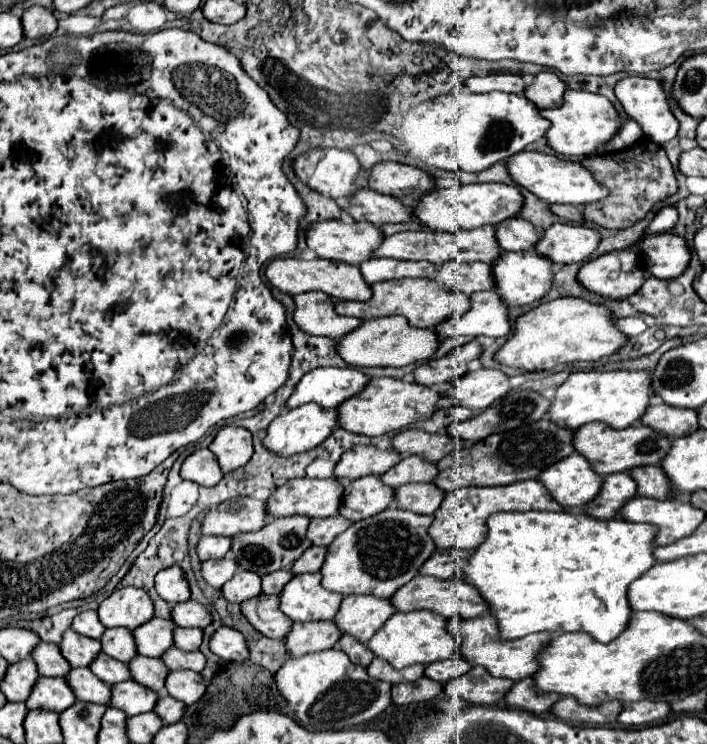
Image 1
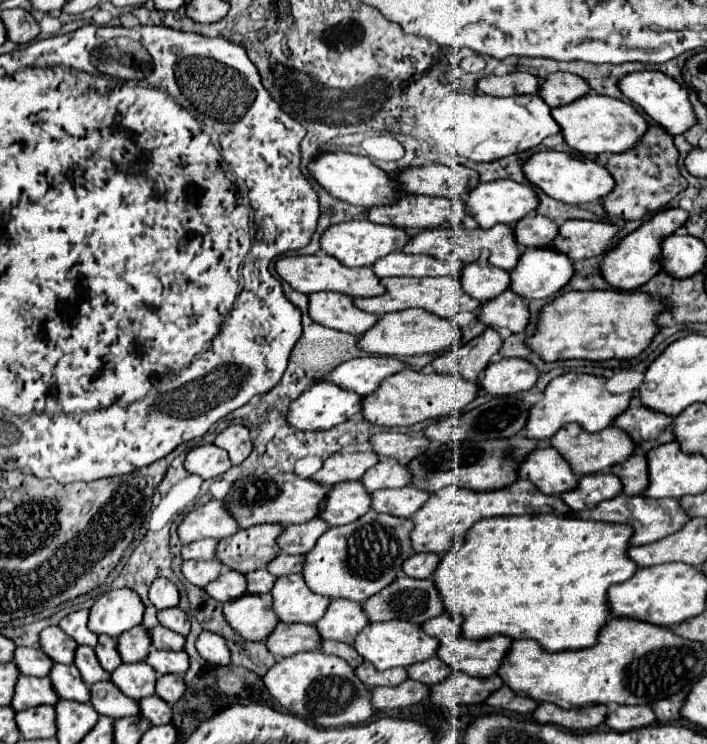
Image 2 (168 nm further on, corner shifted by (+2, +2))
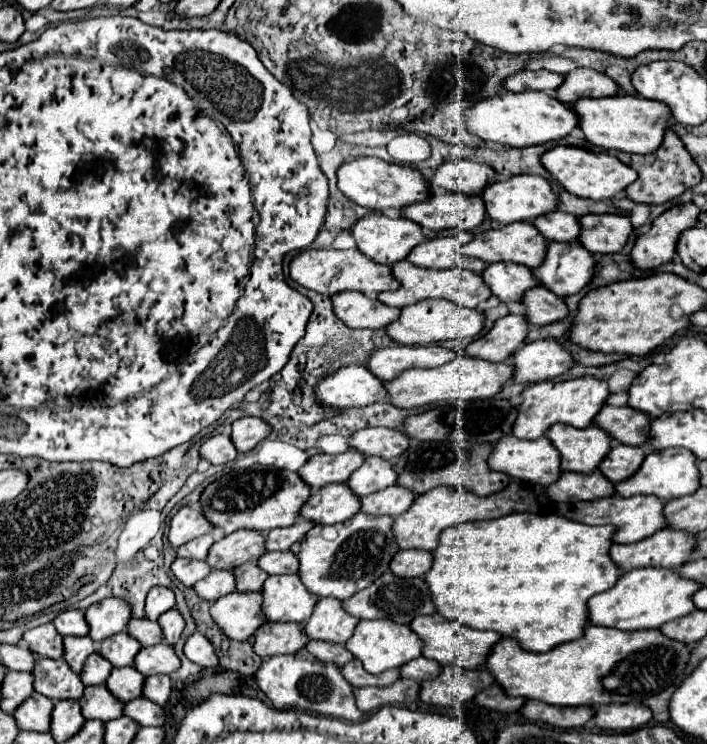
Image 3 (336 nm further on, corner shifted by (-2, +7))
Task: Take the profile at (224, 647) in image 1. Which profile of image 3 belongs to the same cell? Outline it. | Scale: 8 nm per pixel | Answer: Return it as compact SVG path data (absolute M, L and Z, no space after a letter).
M194 632L188 640L186 640L186 646L184 646L184 652L186 656L204 666L204 668L212 668L212 666L218 666L218 654L214 650L214 644L200 632Z

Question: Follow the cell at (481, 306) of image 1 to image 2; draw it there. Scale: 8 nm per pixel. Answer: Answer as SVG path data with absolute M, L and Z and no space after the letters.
M504 291L486 303L478 319L494 329L506 327L512 333L522 333L528 327L530 311L520 295L514 295L514 291Z

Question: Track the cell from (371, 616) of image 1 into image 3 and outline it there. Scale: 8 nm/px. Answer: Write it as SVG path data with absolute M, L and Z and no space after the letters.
M320 598L304 630L312 640L328 640L344 644L354 634L356 624L358 618L348 614L342 602L338 602L338 598Z

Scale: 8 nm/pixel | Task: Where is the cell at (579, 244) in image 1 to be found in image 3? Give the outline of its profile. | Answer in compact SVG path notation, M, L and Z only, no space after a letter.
M586 214L580 218L578 242L592 254L618 252L632 232L626 214Z

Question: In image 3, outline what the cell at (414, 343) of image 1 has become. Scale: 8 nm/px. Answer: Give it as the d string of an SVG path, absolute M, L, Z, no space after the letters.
M422 300L402 308L398 320L386 326L386 334L396 344L428 346L428 344L436 344L444 340L474 338L482 330L482 324L484 324L484 316L478 310L454 306L454 302L446 302L446 300Z

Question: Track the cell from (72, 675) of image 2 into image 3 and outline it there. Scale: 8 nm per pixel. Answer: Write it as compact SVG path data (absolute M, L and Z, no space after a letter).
M40 658L32 670L36 692L52 700L80 700L84 684L78 674L74 674L68 662Z

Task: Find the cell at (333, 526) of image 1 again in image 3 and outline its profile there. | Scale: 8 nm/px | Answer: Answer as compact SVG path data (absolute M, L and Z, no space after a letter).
M300 518L294 526L288 526L288 528L274 528L266 534L266 548L272 552L272 550L290 550L290 546L294 542L300 542L308 532L310 528L316 526L316 522L310 522L310 520L304 520Z

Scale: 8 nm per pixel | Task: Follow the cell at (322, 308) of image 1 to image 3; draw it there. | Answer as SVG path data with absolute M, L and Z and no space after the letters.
M338 292L330 300L334 314L348 328L386 328L400 314L398 308L370 300L360 292Z

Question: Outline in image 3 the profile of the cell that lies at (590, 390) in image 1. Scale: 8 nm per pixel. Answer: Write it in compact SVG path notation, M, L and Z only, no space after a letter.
M580 376L564 382L554 382L554 380L536 382L524 390L524 402L518 408L518 418L514 422L512 434L522 440L536 440L544 436L546 430L556 422L562 422L574 428L586 428L594 424L594 418L598 410L606 406L608 396L610 396L608 384L594 376Z

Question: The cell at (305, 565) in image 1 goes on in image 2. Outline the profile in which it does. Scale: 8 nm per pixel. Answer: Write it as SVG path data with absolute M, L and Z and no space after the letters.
M280 553L276 559L272 559L266 569L274 575L274 577L284 577L284 575L292 575L292 573L300 573L304 565L304 555L286 555Z

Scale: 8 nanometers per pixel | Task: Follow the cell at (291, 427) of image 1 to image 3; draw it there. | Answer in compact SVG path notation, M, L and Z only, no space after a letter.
M346 366L336 370L316 384L314 394L320 406L336 410L386 402L384 382L366 366Z

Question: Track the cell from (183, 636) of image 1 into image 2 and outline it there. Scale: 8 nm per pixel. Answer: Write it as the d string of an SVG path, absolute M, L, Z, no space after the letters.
M158 625L148 629L150 631L150 641L154 649L170 649L170 651L182 651L184 647L184 637L176 635L174 631Z

